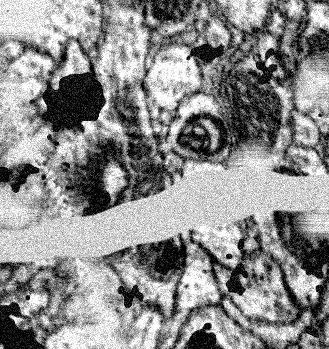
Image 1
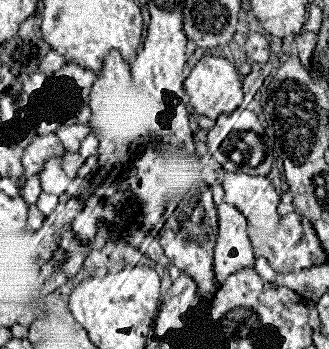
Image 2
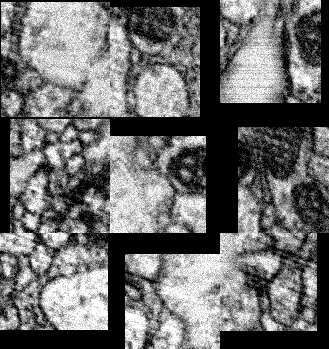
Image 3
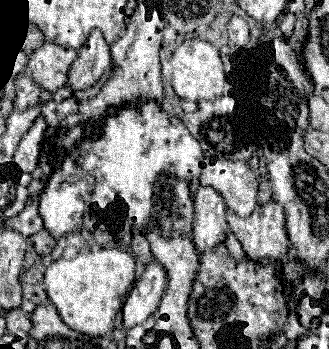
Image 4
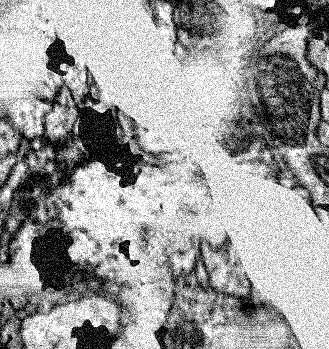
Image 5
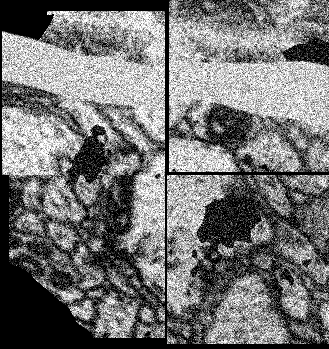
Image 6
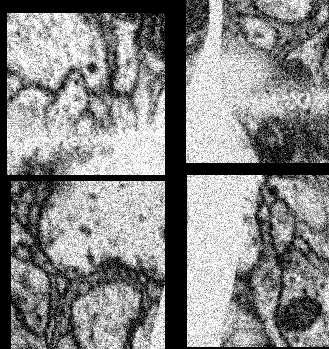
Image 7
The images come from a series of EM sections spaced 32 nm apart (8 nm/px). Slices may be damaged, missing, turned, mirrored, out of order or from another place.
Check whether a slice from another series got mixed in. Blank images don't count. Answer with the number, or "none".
none

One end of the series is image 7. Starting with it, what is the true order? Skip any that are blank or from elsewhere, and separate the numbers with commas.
7, 6, 5, 4, 3, 2, 1

